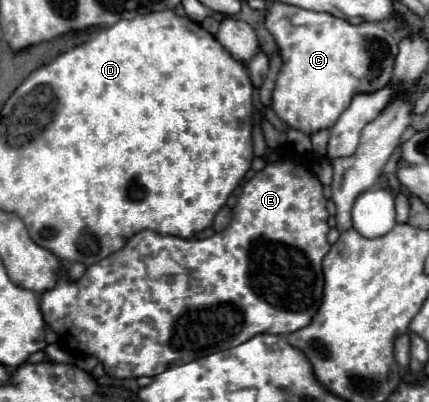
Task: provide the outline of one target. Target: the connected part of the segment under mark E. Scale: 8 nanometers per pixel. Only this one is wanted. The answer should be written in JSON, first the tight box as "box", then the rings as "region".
{"box":[40,156,330,378],"region":[[[296,156],[284,158],[284,160],[274,162],[274,164],[266,164],[264,170],[256,172],[244,184],[242,194],[240,194],[240,198],[238,198],[238,202],[236,202],[232,212],[234,212],[234,216],[232,216],[230,226],[224,228],[222,232],[216,232],[210,238],[204,238],[204,240],[196,240],[196,238],[186,240],[186,238],[178,238],[178,236],[162,236],[162,234],[152,232],[152,230],[142,230],[136,236],[132,236],[122,250],[110,254],[108,258],[100,260],[98,264],[88,266],[84,276],[78,282],[74,282],[74,284],[68,282],[66,270],[60,270],[58,284],[52,290],[48,290],[46,294],[42,294],[40,310],[44,314],[46,324],[50,324],[52,330],[60,336],[60,344],[64,348],[68,348],[68,350],[78,348],[84,354],[96,356],[104,364],[106,374],[112,376],[112,378],[158,376],[158,372],[164,372],[172,364],[186,364],[186,362],[190,362],[194,358],[208,356],[210,352],[220,352],[220,350],[226,350],[226,348],[234,348],[234,346],[238,346],[238,344],[242,344],[242,342],[246,342],[246,340],[250,340],[250,338],[254,338],[256,334],[262,334],[262,332],[268,332],[268,334],[290,334],[290,332],[296,332],[300,328],[306,328],[306,324],[310,324],[310,320],[314,318],[314,314],[318,312],[318,308],[322,304],[322,290],[324,290],[322,260],[324,260],[326,252],[330,250],[330,244],[326,240],[326,234],[330,230],[330,226],[328,226],[328,210],[326,210],[326,198],[322,194],[320,180]]]}

